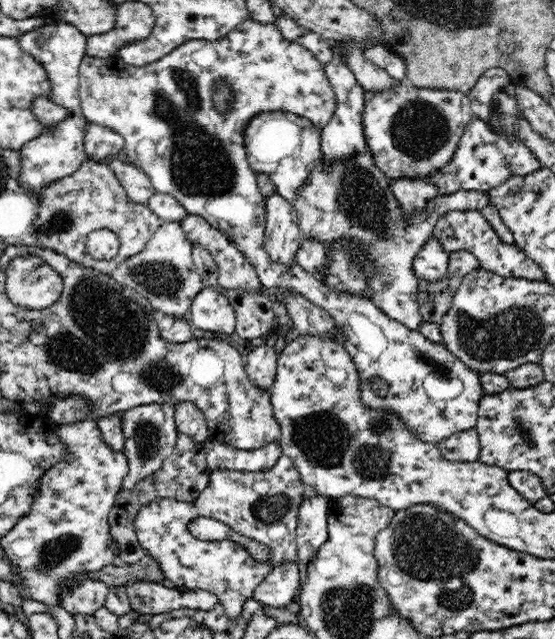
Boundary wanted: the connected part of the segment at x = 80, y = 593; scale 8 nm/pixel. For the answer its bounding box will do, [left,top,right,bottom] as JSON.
[60,579,109,617]

